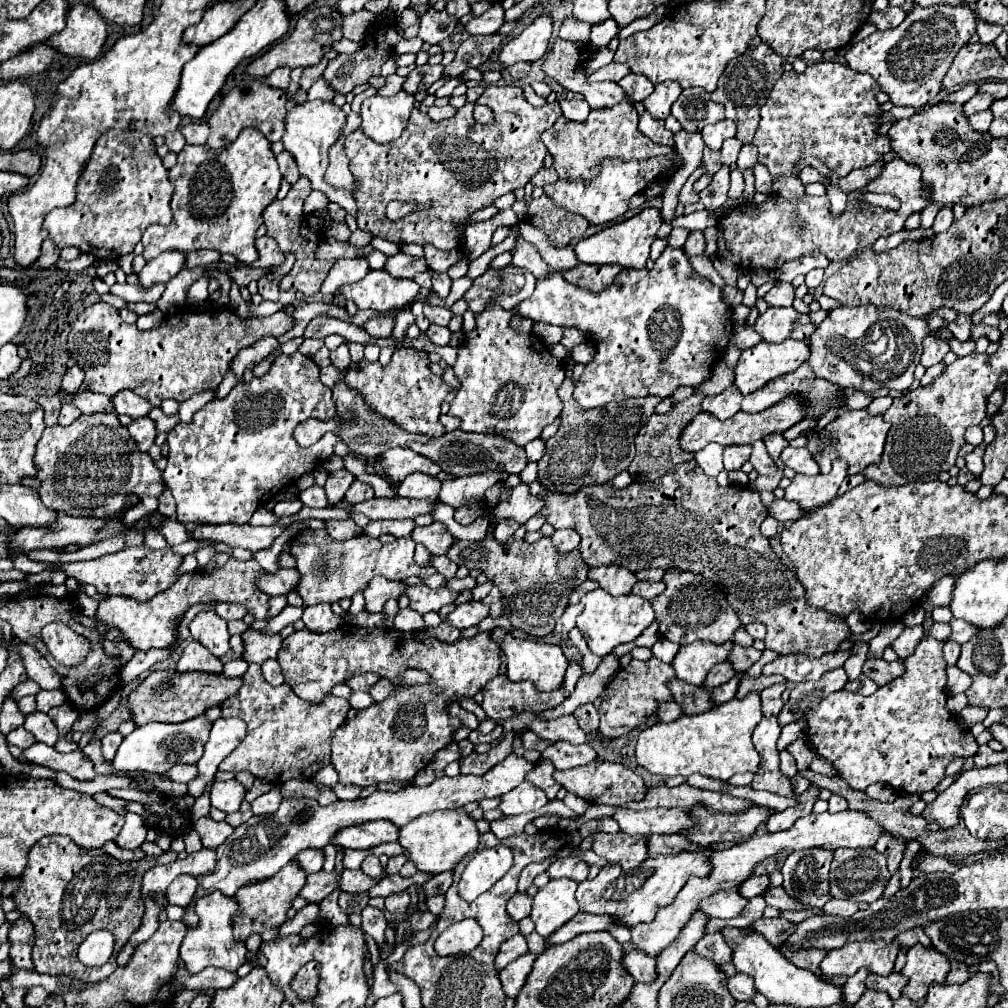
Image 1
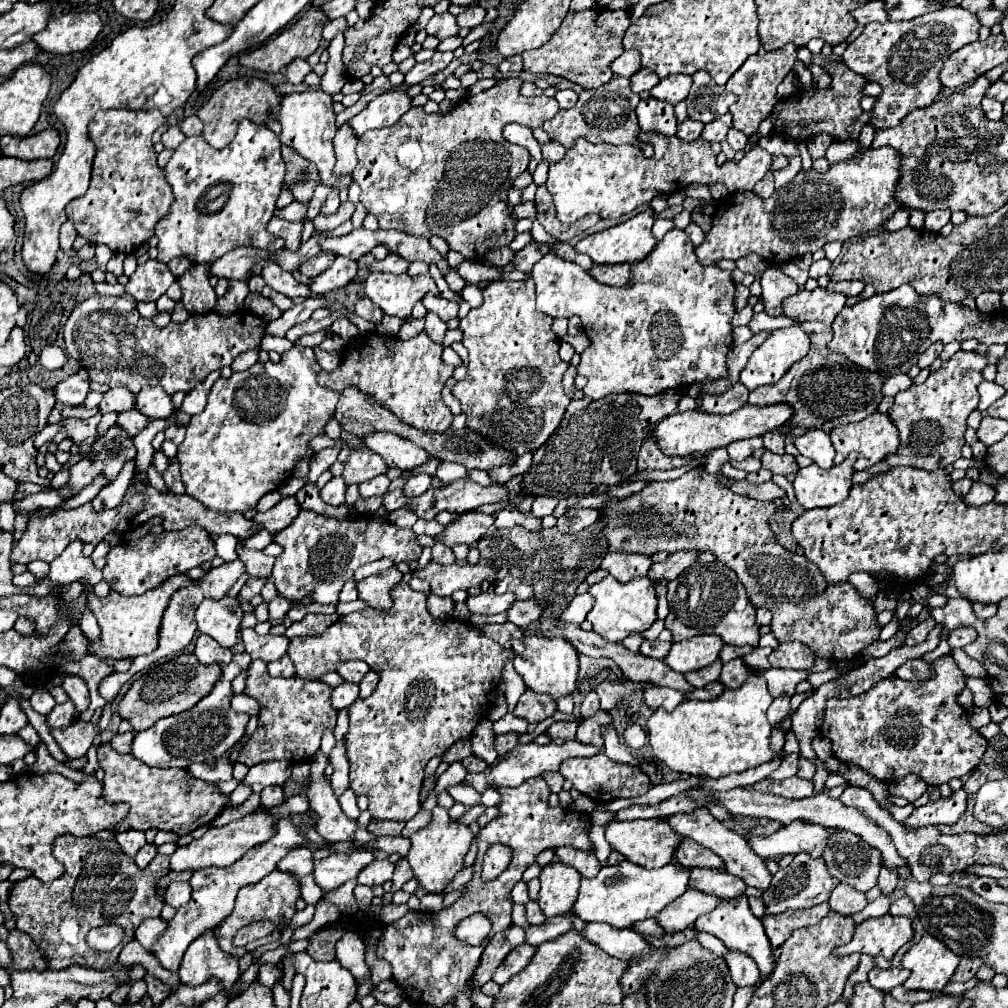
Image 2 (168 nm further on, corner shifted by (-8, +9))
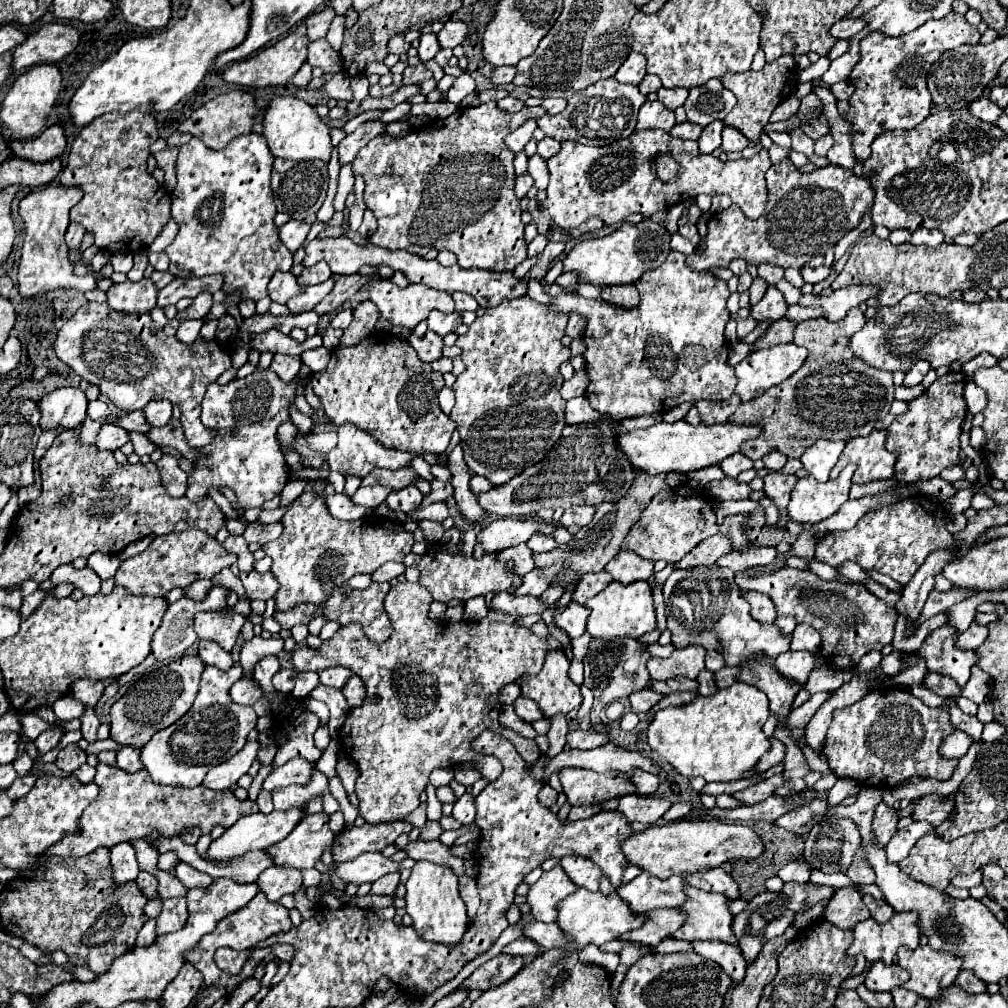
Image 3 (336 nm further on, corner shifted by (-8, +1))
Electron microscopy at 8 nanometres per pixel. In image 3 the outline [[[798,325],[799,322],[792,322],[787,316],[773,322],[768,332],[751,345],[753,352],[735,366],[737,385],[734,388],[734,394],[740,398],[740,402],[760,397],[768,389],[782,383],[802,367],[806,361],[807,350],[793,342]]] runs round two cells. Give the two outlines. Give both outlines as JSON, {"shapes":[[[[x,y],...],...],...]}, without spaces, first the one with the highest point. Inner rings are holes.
{"shapes":[[[[787,316],[773,322],[765,335],[759,338],[751,348],[753,350],[765,349],[781,344],[791,343],[794,340],[794,334],[799,322],[792,322]]],[[[794,342],[753,350],[743,361],[735,366],[737,385],[734,394],[740,398],[740,402],[747,402],[760,397],[768,389],[775,387],[791,377],[806,361],[807,350],[794,344]]]]}

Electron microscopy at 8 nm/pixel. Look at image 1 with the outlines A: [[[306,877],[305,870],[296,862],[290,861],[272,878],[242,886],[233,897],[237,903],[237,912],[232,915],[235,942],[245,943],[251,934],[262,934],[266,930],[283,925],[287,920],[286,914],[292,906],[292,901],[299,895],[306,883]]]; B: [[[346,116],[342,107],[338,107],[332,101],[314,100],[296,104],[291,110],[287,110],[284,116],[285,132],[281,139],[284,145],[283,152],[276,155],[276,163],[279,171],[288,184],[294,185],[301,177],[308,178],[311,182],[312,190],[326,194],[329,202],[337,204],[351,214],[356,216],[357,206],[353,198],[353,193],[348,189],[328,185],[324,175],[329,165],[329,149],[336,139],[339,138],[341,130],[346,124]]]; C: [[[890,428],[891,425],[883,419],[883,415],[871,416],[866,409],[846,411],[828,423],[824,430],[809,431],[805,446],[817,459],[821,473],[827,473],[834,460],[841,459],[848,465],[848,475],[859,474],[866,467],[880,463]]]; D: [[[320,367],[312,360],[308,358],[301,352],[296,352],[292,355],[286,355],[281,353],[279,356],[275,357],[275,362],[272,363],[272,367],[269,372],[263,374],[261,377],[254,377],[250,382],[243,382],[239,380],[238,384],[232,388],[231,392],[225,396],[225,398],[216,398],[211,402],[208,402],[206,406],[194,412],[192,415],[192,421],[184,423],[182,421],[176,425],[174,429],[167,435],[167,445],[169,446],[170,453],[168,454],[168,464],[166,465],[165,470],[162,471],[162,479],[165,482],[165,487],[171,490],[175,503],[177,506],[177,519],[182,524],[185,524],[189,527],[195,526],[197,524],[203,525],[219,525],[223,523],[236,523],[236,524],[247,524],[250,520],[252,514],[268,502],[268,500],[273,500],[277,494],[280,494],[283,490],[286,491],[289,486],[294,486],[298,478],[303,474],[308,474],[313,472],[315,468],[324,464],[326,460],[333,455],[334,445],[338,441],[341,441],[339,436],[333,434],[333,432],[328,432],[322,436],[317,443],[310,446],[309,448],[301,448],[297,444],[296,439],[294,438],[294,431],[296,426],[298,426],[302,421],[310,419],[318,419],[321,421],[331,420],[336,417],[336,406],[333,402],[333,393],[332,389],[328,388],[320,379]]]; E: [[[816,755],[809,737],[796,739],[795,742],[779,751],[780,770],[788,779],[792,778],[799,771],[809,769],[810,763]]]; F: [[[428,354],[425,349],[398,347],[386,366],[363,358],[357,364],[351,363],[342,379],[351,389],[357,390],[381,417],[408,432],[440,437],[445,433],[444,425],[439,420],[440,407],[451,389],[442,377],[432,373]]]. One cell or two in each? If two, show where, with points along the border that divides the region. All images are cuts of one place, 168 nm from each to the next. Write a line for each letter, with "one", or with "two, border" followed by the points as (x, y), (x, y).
A: one
B: two, border (284, 150), (293, 158), (300, 177)
C: one
D: one
E: two, border (785, 748), (793, 757), (799, 770)
F: one

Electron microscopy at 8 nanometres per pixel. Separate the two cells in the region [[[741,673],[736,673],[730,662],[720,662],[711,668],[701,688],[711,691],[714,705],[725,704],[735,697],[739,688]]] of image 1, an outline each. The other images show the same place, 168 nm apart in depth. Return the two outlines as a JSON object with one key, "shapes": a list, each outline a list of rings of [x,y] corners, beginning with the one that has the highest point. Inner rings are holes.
{"shapes":[[[[720,662],[708,672],[706,680],[702,683],[701,688],[711,691],[714,688],[717,688],[717,686],[729,682],[736,674],[735,667],[733,667],[730,662]]],[[[737,673],[729,682],[717,686],[711,690],[711,701],[714,705],[725,704],[735,697],[736,689],[739,688],[741,673]]]]}

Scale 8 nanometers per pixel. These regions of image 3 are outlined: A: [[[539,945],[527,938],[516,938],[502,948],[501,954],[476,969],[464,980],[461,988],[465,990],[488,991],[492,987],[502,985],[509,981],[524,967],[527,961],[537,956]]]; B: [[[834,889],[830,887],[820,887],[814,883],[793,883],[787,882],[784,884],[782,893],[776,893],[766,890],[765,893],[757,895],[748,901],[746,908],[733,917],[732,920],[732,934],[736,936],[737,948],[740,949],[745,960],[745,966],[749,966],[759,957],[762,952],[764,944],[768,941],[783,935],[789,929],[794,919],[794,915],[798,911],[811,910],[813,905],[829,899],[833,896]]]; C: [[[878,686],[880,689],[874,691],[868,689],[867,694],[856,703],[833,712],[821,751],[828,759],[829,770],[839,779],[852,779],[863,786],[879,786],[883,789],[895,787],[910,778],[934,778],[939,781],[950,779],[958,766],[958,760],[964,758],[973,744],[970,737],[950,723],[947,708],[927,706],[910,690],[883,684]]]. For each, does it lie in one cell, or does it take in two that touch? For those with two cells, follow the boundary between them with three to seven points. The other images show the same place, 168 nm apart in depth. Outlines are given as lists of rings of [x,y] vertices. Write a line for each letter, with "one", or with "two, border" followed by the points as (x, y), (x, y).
A: two, border (501, 954), (519, 955), (526, 961)
B: one
C: two, border (956, 729), (943, 737), (937, 752), (944, 758), (957, 760)

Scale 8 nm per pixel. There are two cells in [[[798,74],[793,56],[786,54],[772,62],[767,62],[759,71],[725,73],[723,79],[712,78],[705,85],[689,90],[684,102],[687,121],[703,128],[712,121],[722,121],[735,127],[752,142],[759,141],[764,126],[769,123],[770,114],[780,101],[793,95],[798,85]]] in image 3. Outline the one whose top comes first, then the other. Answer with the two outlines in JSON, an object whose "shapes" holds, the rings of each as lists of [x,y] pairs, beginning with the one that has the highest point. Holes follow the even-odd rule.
{"shapes":[[[[786,54],[772,62],[767,62],[759,71],[725,73],[721,83],[736,96],[737,103],[726,115],[723,123],[735,127],[752,142],[759,141],[764,126],[769,123],[770,114],[780,101],[793,95],[798,85],[798,74],[793,56]]],[[[712,78],[705,85],[689,90],[683,107],[687,121],[704,128],[712,121],[723,122],[736,103],[736,96],[732,91],[729,91],[718,78]]]]}

